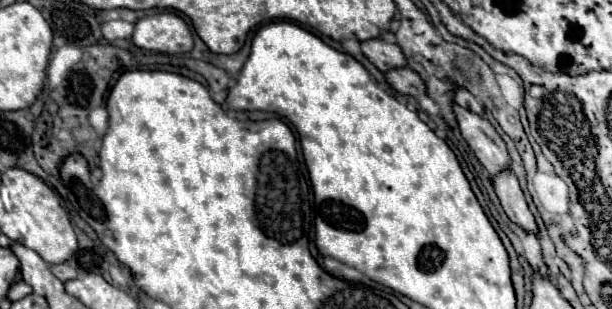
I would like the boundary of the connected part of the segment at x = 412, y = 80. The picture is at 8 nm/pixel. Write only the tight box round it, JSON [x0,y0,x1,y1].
[385,67,425,95]

